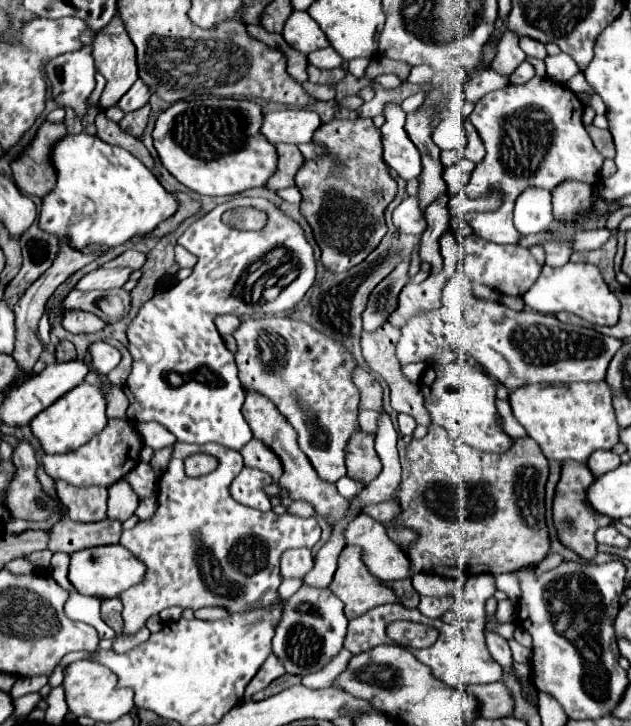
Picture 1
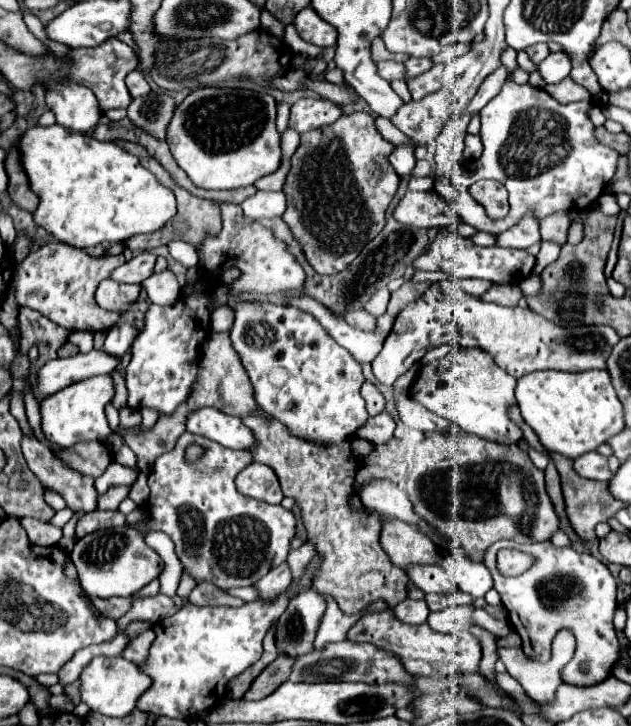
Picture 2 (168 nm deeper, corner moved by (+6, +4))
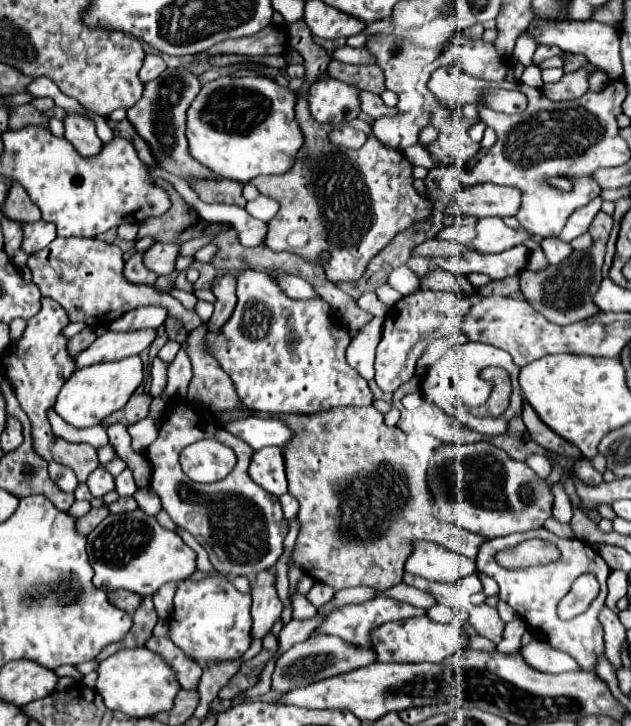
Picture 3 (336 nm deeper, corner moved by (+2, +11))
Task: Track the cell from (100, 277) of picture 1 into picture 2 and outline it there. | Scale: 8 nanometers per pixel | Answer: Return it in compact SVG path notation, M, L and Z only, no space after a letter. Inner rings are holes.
M139 252L129 262L125 262L119 268L115 268L109 278L115 280L115 282L133 282L133 284L139 284L141 280L145 280L147 276L153 274L153 264L155 264L155 254Z

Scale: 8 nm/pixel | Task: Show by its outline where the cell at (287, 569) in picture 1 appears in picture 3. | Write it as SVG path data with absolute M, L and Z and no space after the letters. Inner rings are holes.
M261 571L257 575L257 589L253 589L253 629L251 639L263 639L267 633L271 633L273 625L281 619L283 603L277 597L275 589L275 575L271 571Z

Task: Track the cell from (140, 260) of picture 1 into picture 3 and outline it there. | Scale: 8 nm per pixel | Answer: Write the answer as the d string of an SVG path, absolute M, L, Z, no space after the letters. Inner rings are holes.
M57 237L45 249L29 255L27 267L31 269L31 281L41 289L43 297L55 299L69 315L71 321L85 321L93 327L105 327L129 309L141 305L165 305L169 315L183 321L187 333L203 325L195 311L185 309L177 299L167 293L157 293L149 285L131 285L123 277L123 251L99 239L77 239Z

